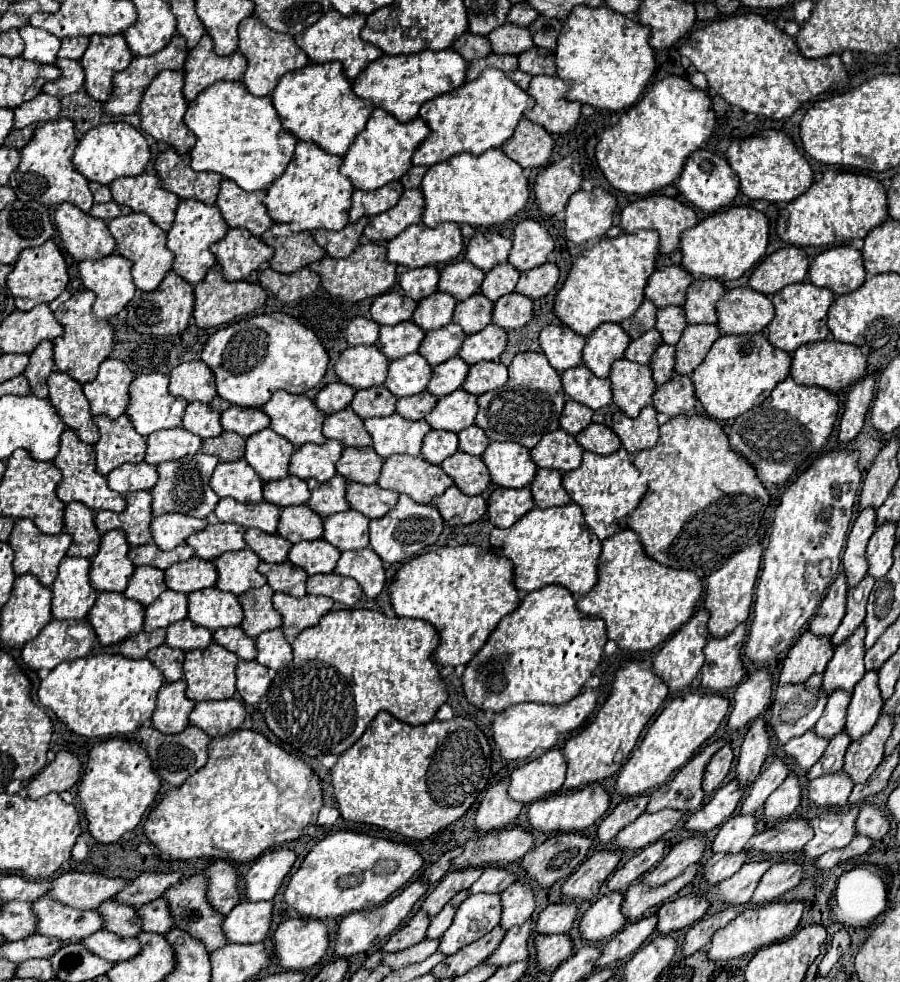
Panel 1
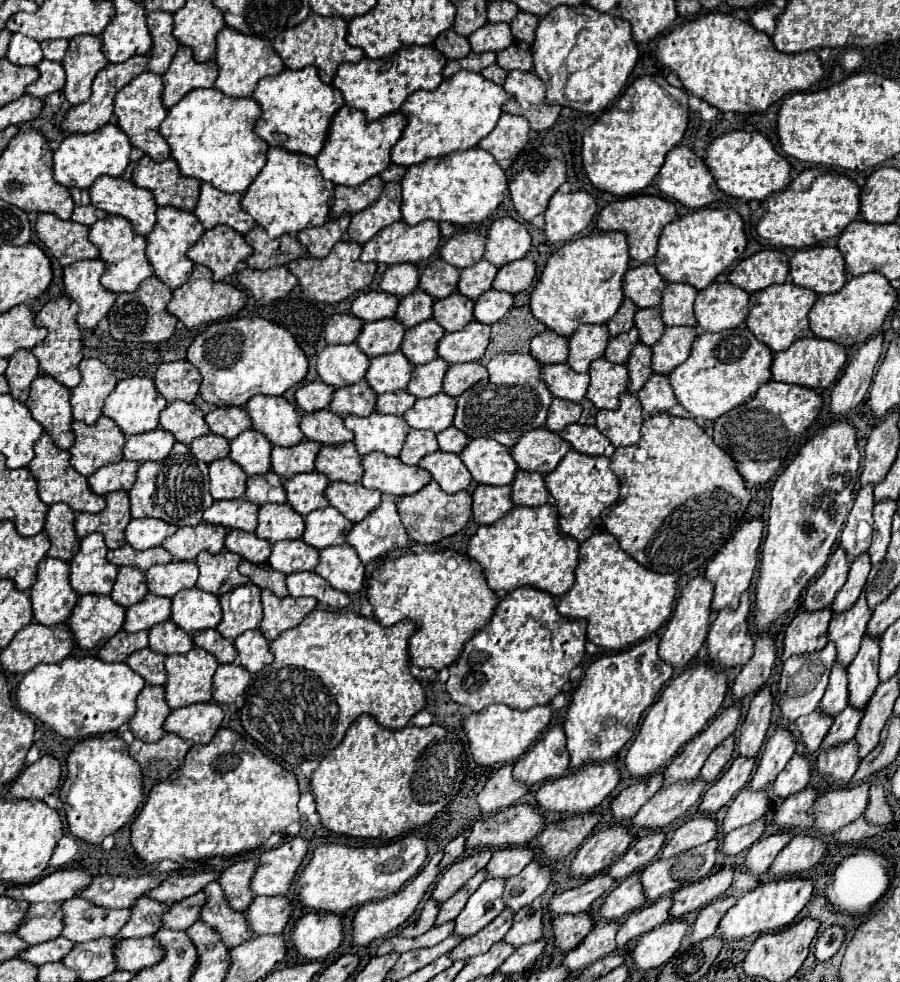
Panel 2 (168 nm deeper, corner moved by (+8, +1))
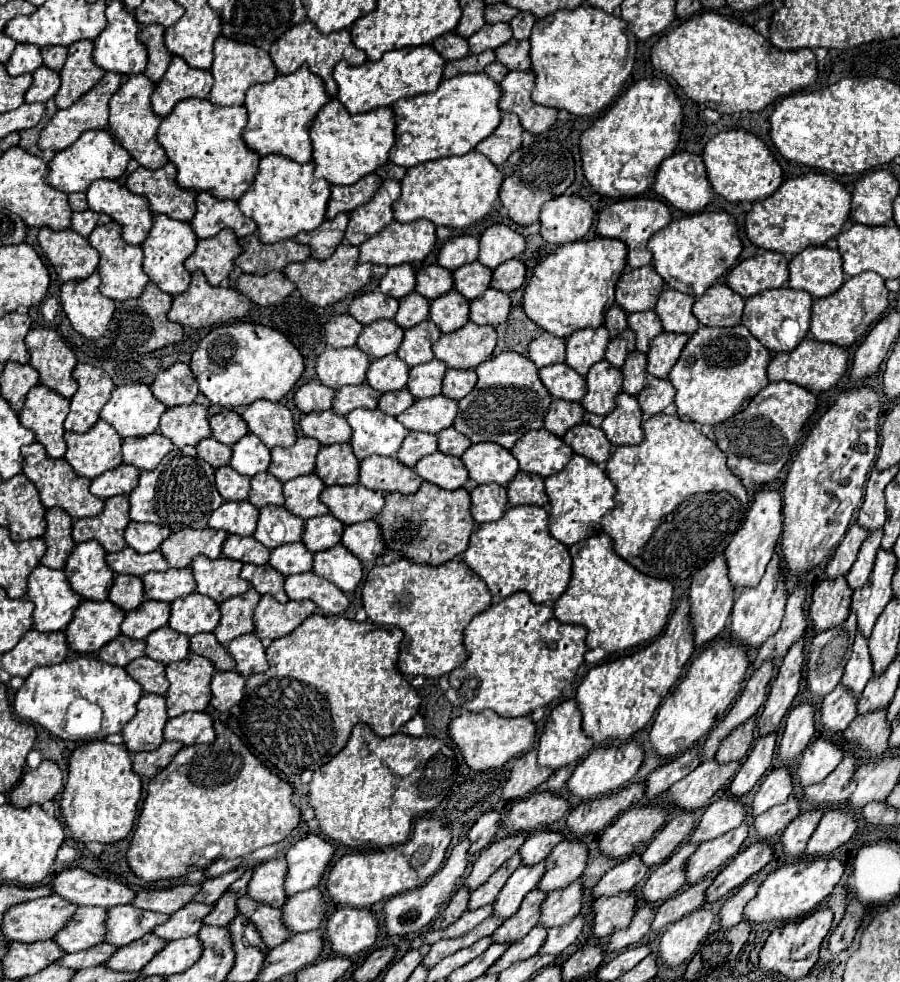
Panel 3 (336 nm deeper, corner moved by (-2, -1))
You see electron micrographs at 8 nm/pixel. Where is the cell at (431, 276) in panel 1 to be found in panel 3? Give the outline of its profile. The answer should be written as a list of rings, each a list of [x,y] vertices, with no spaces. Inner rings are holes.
[[[401,264],[401,266],[391,266],[387,270],[387,274],[381,278],[379,288],[387,288],[381,290],[387,296],[393,298],[403,298],[409,292],[415,290],[415,270],[411,264]]]

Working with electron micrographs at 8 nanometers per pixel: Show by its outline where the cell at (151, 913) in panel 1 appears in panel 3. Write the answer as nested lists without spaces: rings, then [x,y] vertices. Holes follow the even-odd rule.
[[[247,870],[237,882],[233,882],[229,886],[229,890],[213,904],[213,910],[203,918],[203,924],[205,926],[225,926],[227,922],[231,922],[237,912],[235,912],[235,900],[245,894],[245,888],[247,888],[247,882],[251,880],[251,872],[253,870]]]

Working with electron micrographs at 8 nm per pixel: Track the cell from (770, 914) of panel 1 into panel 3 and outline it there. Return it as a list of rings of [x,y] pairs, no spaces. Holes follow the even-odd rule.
[[[817,858],[811,862],[793,862],[777,868],[759,886],[757,896],[745,906],[743,920],[751,926],[763,922],[791,922],[805,918],[823,898],[827,898],[843,874],[843,866],[835,858]]]

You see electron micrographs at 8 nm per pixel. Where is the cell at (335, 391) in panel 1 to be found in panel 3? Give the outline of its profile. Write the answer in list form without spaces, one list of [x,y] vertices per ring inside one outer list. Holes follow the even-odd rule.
[[[313,380],[303,384],[297,392],[295,392],[295,404],[301,412],[309,414],[309,412],[323,412],[323,410],[331,410],[333,408],[333,398],[335,398],[335,390],[327,388],[325,384]]]

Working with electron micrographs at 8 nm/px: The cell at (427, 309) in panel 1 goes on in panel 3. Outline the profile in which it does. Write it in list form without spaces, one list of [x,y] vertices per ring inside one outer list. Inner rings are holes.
[[[411,292],[399,300],[399,312],[395,316],[395,322],[401,328],[411,328],[415,324],[421,324],[429,318],[429,300],[423,298],[419,292]]]

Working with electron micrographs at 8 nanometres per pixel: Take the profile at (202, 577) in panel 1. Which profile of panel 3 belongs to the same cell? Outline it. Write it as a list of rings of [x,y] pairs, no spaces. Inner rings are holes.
[[[169,568],[165,572],[149,572],[143,576],[143,584],[147,598],[161,602],[173,602],[195,592],[195,578],[191,568]]]

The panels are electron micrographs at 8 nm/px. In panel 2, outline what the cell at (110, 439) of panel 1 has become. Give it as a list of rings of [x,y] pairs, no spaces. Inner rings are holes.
[[[101,416],[93,426],[73,422],[71,430],[75,434],[75,442],[69,448],[71,466],[79,474],[91,476],[97,468],[123,460],[121,450],[125,444],[125,436],[111,418]]]

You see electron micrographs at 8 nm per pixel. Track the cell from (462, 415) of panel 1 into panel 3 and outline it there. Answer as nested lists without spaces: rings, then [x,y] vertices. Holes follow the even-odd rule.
[[[439,394],[433,398],[417,400],[407,412],[399,414],[397,420],[407,430],[439,434],[441,430],[453,426],[457,410],[459,410],[459,404],[455,400]]]

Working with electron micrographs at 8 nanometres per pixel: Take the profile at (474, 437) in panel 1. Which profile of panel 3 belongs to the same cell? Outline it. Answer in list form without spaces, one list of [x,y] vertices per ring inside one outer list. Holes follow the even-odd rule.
[[[445,428],[443,432],[437,434],[437,440],[439,440],[439,452],[449,454],[449,456],[457,456],[457,458],[463,456],[463,452],[471,446],[467,436],[457,432],[455,428]]]

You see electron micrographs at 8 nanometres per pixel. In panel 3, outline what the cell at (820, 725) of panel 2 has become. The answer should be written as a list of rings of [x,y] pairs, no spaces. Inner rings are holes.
[[[841,684],[833,692],[829,692],[821,702],[821,724],[827,734],[843,732],[853,722],[855,716],[857,698]]]

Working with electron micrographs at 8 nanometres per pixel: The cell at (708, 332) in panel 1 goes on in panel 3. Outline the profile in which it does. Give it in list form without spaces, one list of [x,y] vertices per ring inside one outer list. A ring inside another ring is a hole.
[[[663,332],[651,342],[651,350],[647,354],[649,360],[649,374],[655,378],[667,378],[671,368],[677,364],[679,354],[683,352],[689,336],[687,334],[669,334]]]

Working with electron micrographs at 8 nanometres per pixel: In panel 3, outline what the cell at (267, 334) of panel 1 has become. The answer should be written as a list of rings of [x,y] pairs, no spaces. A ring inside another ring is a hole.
[[[231,322],[225,326],[213,328],[197,346],[191,358],[191,370],[199,380],[199,390],[213,402],[255,402],[255,400],[269,400],[279,402],[303,376],[305,362],[301,352],[295,348],[295,344],[279,330],[273,330],[263,324],[251,324],[251,322]]]

